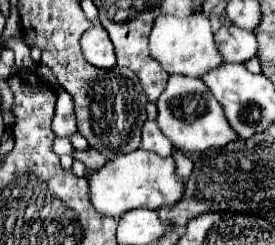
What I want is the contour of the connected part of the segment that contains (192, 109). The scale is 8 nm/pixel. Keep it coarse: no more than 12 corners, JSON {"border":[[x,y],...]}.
{"border":[[172,74],[160,130],[184,152],[238,140],[198,78]]}

